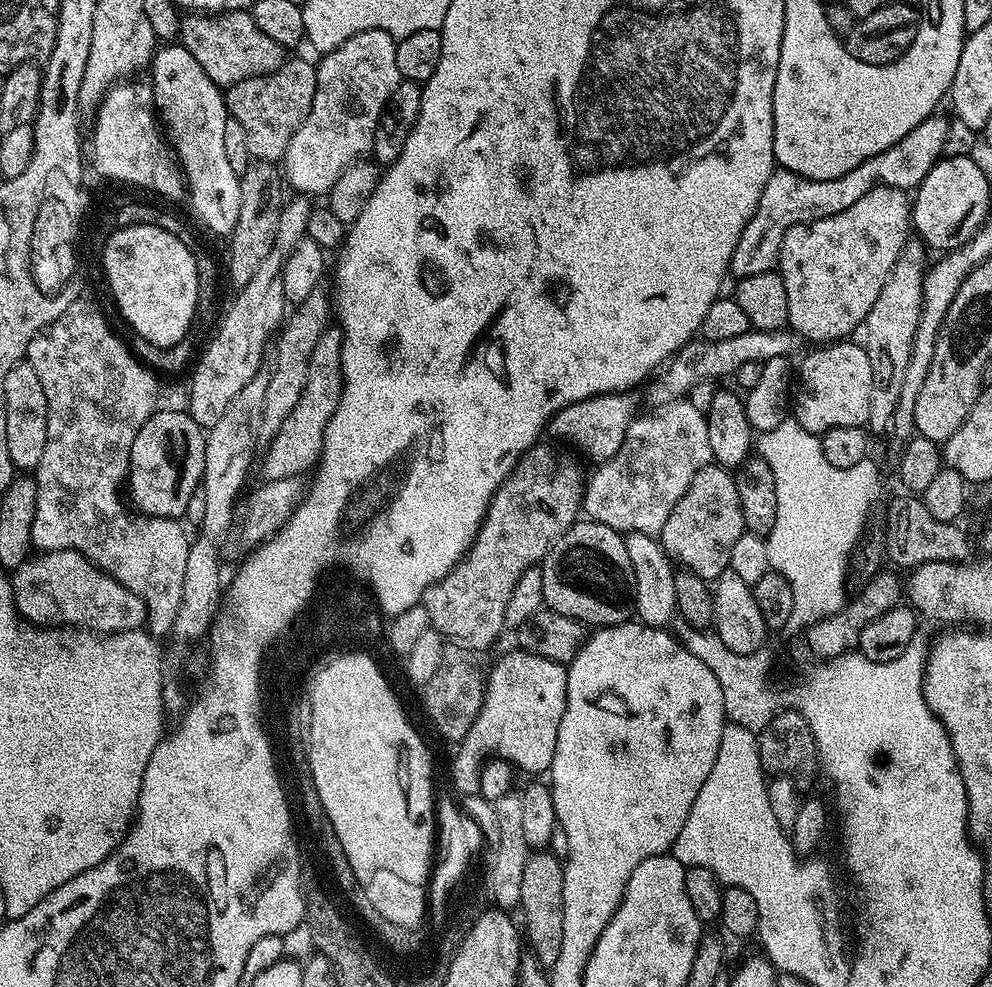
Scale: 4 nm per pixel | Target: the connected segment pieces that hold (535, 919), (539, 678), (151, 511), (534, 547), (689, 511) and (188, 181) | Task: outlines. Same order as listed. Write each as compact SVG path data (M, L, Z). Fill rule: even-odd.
M536 850L526 858L526 866L522 873L522 898L519 915L524 915L522 932L532 943L530 952L536 956L545 970L551 970L554 962L558 962L558 954L562 950L562 878L564 865L561 857L551 850Z
M515 650L516 652L508 652L496 665L492 668L492 673L489 671L486 676L484 685L484 701L478 710L478 716L474 718L474 724L470 726L470 730L466 734L466 738L459 741L456 752L456 757L452 760L452 784L464 796L475 796L480 790L480 769L484 767L489 758L499 757L501 760L508 761L509 764L517 769L525 768L526 771L544 772L547 773L554 762L554 750L558 742L558 726L562 722L562 714L566 710L566 694L568 693L568 669L563 664L558 662L550 662L548 658L542 658L538 654L527 650Z
M187 411L152 413L142 430L138 430L138 438L134 438L128 463L126 496L130 504L132 499L131 507L137 513L160 516L164 520L184 516L190 494L201 487L204 478L205 435L205 429Z
M537 443L524 453L516 463L516 471L504 479L504 484L494 494L484 521L476 535L476 541L468 547L468 552L438 582L431 584L422 597L422 605L429 614L431 627L435 628L445 641L455 642L462 648L477 650L488 648L500 632L505 631L506 605L510 603L510 594L518 583L518 578L526 570L537 567L543 561L551 544L558 542L562 534L576 523L581 515L581 504L584 498L586 472L580 469L575 455L567 456L559 452L551 443Z
M711 462L694 474L689 488L674 506L674 510L670 511L658 539L669 560L681 569L698 574L709 582L715 582L718 574L729 568L730 550L745 531L736 477L729 469Z
M166 44L153 53L150 82L163 129L172 141L184 175L186 196L197 216L216 234L229 237L241 207L239 176L227 161L223 131L230 119L223 91L181 44Z

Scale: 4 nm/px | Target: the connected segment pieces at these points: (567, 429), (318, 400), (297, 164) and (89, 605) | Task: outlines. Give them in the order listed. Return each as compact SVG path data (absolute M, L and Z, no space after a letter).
M635 391L607 392L604 396L595 396L584 402L574 402L552 416L548 421L547 435L552 435L553 441L565 440L566 443L573 444L577 448L575 449L577 453L585 452L593 460L593 465L604 464L618 453L627 428L638 416L636 395Z
M329 327L321 335L317 345L308 360L311 372L308 374L308 383L301 392L301 398L294 406L293 412L285 418L281 429L278 430L272 443L267 445L264 456L264 476L270 480L282 478L303 477L303 472L317 467L320 451L324 445L324 431L330 418L336 412L340 401L342 377L340 374L340 351L344 337L340 335L339 327Z
M362 30L346 38L342 46L319 57L316 64L314 102L310 106L310 114L306 114L294 138L290 138L290 146L286 146L282 161L283 179L289 189L292 187L296 191L293 193L303 194L308 198L323 197L343 175L345 168L371 153L374 130L378 126L382 110L402 79L396 57L397 43L397 37L390 35L386 30Z
M72 548L41 551L33 555L11 573L13 602L19 615L25 621L37 626L75 626L81 630L107 634L110 632L125 632L130 628L143 629L148 611L144 600L134 594L126 586L119 584L113 576L109 576L102 568L91 564L84 555Z

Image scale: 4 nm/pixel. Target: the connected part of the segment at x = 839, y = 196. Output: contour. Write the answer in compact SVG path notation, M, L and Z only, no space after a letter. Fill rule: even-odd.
M933 114L914 126L906 138L894 142L882 154L874 154L874 158L866 158L850 174L842 174L842 178L829 180L811 180L802 178L790 170L777 167L770 174L770 182L766 182L766 190L762 190L762 198L758 202L756 212L746 222L742 234L738 238L738 246L734 246L730 272L739 278L750 274L766 274L773 271L780 263L782 238L786 238L786 230L795 224L809 224L822 218L830 218L834 214L842 214L862 194L874 190L878 185L894 186L905 190L915 190L930 174L930 170L945 155L944 144L947 141L950 120L947 115Z

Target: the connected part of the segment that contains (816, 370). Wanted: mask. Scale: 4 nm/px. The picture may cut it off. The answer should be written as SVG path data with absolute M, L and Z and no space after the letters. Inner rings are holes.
M832 342L820 346L817 352L812 352L804 361L798 364L798 379L794 384L794 419L807 432L823 434L826 430L834 430L834 426L864 426L867 425L870 414L870 394L872 393L872 367L863 343Z

